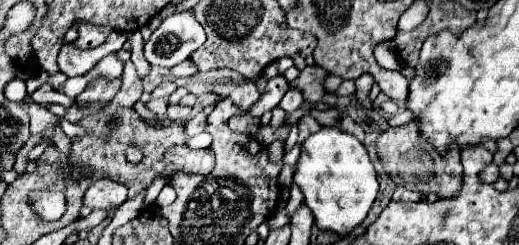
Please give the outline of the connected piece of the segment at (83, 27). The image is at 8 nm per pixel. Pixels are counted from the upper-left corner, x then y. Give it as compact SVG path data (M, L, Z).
M77 19L73 23L73 29L79 33L79 37L75 41L71 41L69 45L77 47L77 49L91 49L91 47L99 47L101 43L107 41L109 33L113 31L111 27L105 27L105 25L91 25L91 23L85 23L81 19Z

